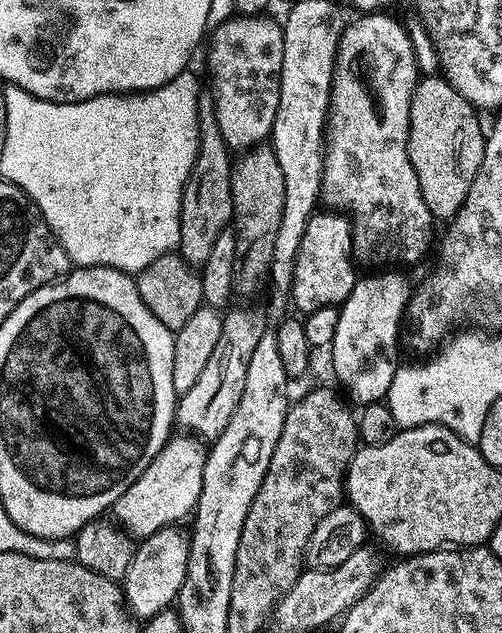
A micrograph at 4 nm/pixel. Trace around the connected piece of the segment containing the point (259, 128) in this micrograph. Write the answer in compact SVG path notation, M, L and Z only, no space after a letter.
M232 16L210 34L211 50L207 69L211 72L209 91L215 97L217 123L228 150L248 151L270 138L277 115L279 76L284 58L280 22L267 17Z

